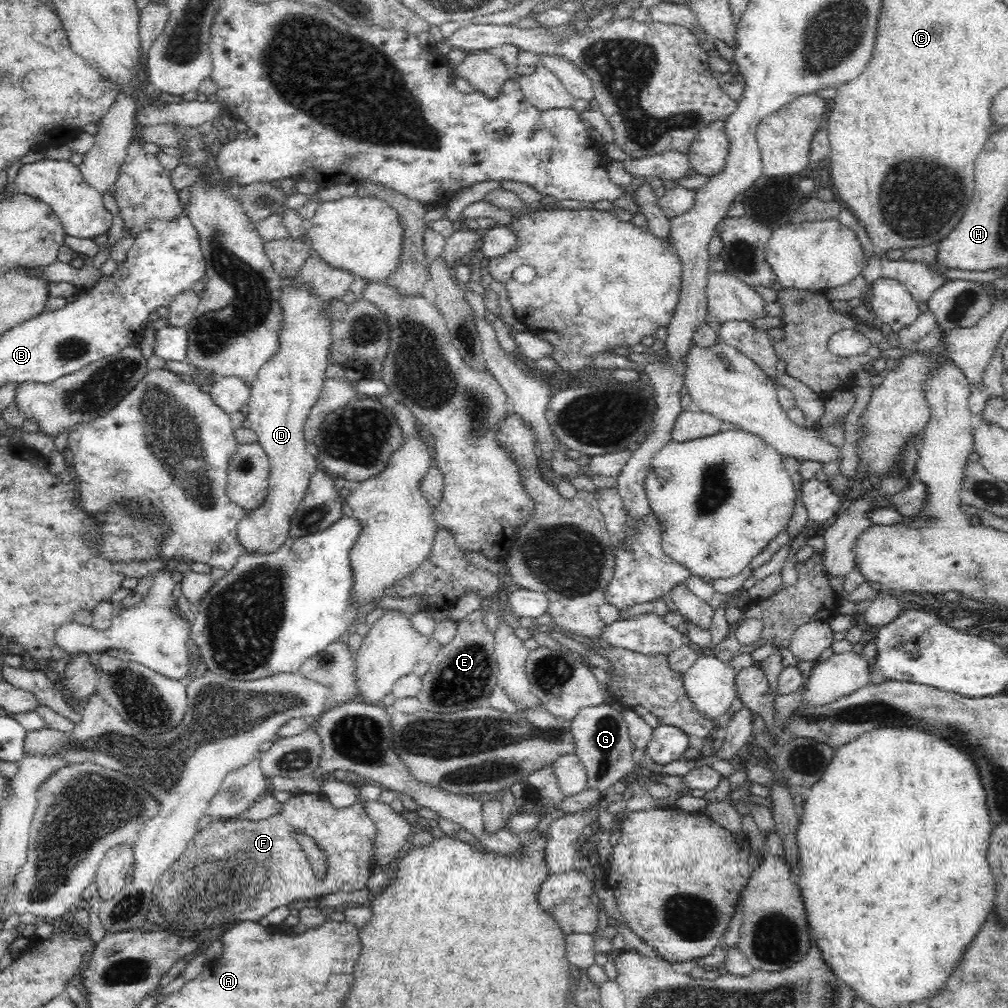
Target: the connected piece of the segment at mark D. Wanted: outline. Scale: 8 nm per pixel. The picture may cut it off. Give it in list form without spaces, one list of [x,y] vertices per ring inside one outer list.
[[[296,276],[286,278],[282,281],[278,302],[282,307],[282,317],[279,320],[278,349],[267,358],[266,364],[259,368],[245,407],[246,418],[251,423],[250,428],[252,432],[256,433],[258,442],[269,458],[271,466],[269,492],[266,501],[258,509],[248,513],[237,527],[244,551],[262,554],[278,550],[279,546],[289,540],[288,530],[291,518],[294,517],[295,510],[304,499],[313,472],[321,467],[317,457],[314,457],[305,447],[304,428],[310,409],[321,394],[325,380],[324,371],[328,366],[328,358],[332,355],[332,319],[326,317],[330,316],[328,310],[332,305],[325,298],[321,298],[316,289],[311,288],[309,281],[298,279]]]

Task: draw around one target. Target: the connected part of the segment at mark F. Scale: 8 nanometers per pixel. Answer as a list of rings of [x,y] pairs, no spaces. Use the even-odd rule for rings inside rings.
[[[303,792],[300,795],[292,796],[284,804],[281,804],[279,811],[276,811],[274,816],[269,816],[259,821],[236,818],[212,820],[204,830],[200,830],[194,835],[194,838],[187,844],[187,850],[183,853],[183,856],[170,864],[170,868],[160,873],[160,881],[157,882],[157,885],[153,889],[153,898],[156,898],[153,901],[158,906],[158,912],[152,912],[152,916],[160,916],[160,922],[158,924],[164,926],[164,931],[172,934],[180,934],[182,930],[196,932],[196,930],[206,930],[212,924],[220,924],[220,926],[222,924],[230,924],[230,920],[252,920],[258,922],[275,908],[286,906],[290,902],[296,902],[297,900],[309,901],[312,898],[317,900],[319,897],[326,896],[326,894],[336,894],[336,892],[364,890],[364,888],[367,888],[368,878],[370,878],[372,867],[375,864],[372,861],[372,854],[374,854],[374,836],[376,836],[376,825],[374,825],[374,821],[368,816],[368,813],[363,809],[363,806],[358,800],[348,806],[348,808],[338,810],[333,807],[328,797],[322,792]],[[298,834],[303,834],[303,836],[310,838],[311,842],[314,842],[315,846],[318,846],[318,850],[322,851],[323,856],[325,856],[325,869],[321,877],[316,875],[310,863],[310,857],[302,847],[300,841],[298,841],[298,837],[296,837]]]

